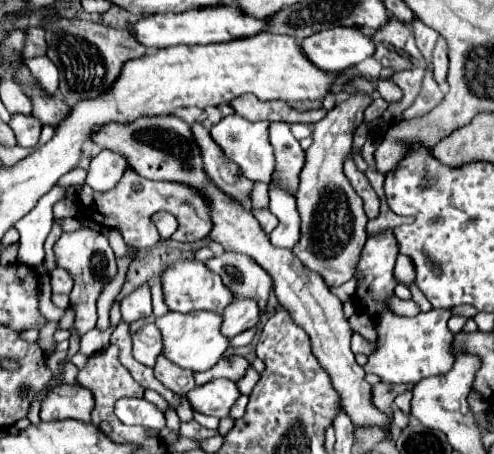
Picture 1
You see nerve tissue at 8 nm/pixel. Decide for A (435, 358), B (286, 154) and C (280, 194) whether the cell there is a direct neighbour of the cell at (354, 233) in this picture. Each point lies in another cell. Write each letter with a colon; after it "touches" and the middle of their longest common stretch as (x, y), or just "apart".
A: touches (359, 256)
B: touches (300, 172)
C: touches (300, 220)

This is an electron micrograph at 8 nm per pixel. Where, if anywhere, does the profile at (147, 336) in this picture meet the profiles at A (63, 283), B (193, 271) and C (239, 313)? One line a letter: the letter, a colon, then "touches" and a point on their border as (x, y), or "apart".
A: apart
B: apart
C: apart

